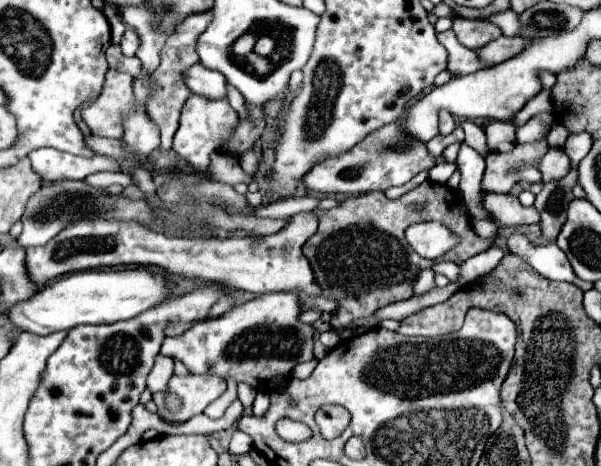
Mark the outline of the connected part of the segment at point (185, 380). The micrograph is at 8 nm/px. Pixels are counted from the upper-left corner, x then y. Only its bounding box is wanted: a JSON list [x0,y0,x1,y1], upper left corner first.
[152,375,226,423]

